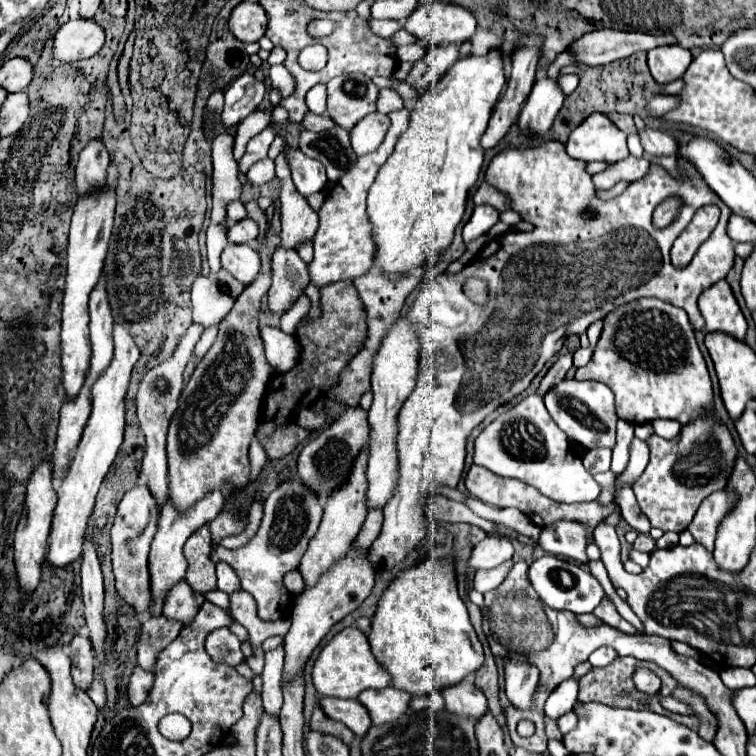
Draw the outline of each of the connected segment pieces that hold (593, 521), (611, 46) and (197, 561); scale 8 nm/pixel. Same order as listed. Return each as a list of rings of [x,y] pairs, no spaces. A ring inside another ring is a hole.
[[[472,465],[470,471],[466,473],[466,489],[472,497],[488,503],[488,505],[494,505],[494,507],[516,507],[520,509],[526,517],[530,517],[536,525],[540,527],[546,527],[548,523],[554,523],[556,519],[580,519],[580,521],[586,521],[588,523],[588,529],[590,529],[590,535],[588,535],[588,545],[594,542],[592,532],[595,527],[606,519],[608,515],[612,515],[616,511],[616,505],[606,505],[602,507],[598,501],[588,501],[588,503],[574,503],[574,505],[566,505],[566,503],[556,503],[556,501],[550,501],[548,497],[544,495],[538,495],[538,491],[534,491],[534,487],[518,481],[518,479],[508,479],[508,477],[500,477],[500,475],[494,475],[492,471],[480,467],[480,465]]]
[[[600,29],[580,37],[568,49],[578,55],[582,65],[606,65],[616,59],[630,57],[636,51],[650,51],[654,47],[672,43],[676,43],[672,33]]]
[[[200,527],[188,537],[184,545],[184,557],[188,561],[186,583],[200,595],[216,591],[216,571],[214,563],[208,559],[210,543],[210,531],[206,527]]]

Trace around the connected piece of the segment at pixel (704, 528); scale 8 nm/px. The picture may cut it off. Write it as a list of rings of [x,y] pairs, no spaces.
[[[718,491],[708,495],[708,499],[700,503],[692,523],[688,525],[688,531],[694,535],[694,539],[704,547],[708,547],[708,551],[714,549],[716,523],[720,523],[720,515],[728,511],[728,503],[732,503],[732,495],[728,495],[728,491]]]

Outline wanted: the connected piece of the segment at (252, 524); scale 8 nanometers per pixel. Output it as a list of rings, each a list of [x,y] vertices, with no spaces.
[[[254,501],[252,507],[250,507],[250,511],[248,511],[248,525],[246,525],[246,531],[244,531],[244,533],[248,533],[248,541],[256,535],[258,527],[260,527],[260,521],[262,521],[262,515],[264,515],[262,503]]]

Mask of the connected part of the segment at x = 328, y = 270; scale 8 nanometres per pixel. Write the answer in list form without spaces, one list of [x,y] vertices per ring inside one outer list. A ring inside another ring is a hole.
[[[404,105],[402,109],[388,113],[388,117],[390,117],[392,125],[390,125],[382,145],[376,151],[372,151],[364,157],[358,157],[356,167],[352,167],[352,171],[348,171],[348,175],[344,175],[344,179],[340,179],[340,183],[336,183],[330,189],[324,205],[318,211],[319,227],[314,235],[314,259],[308,265],[310,281],[316,287],[328,285],[328,277],[330,277],[330,283],[342,281],[342,279],[354,279],[354,277],[368,273],[372,267],[374,247],[372,247],[372,239],[370,239],[370,223],[366,217],[366,195],[368,195],[370,185],[376,179],[378,169],[392,155],[398,135],[402,135],[402,131],[406,131],[408,121],[410,121],[410,107]],[[320,277],[322,277],[322,283],[320,283]],[[324,277],[326,277],[326,281],[324,281]]]

